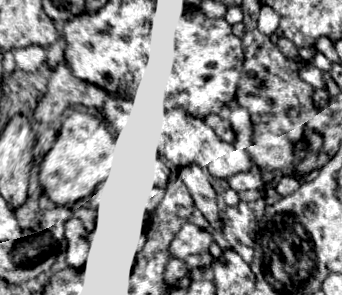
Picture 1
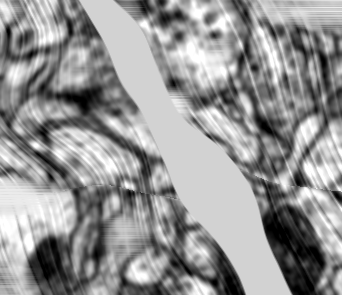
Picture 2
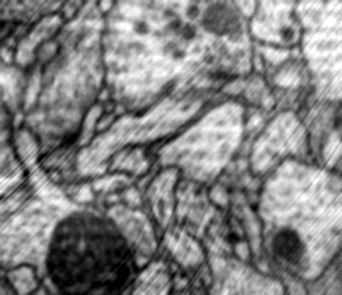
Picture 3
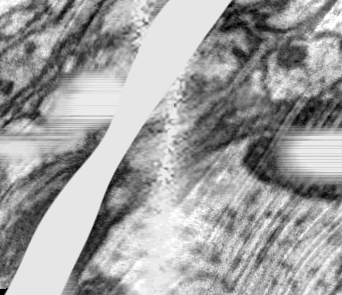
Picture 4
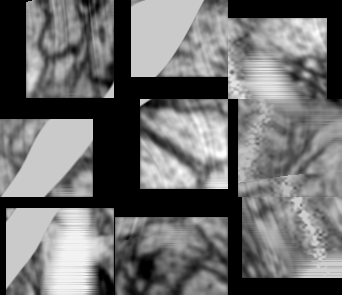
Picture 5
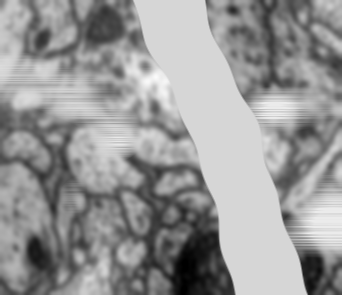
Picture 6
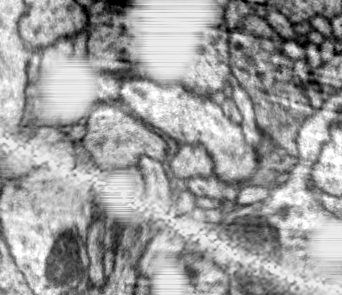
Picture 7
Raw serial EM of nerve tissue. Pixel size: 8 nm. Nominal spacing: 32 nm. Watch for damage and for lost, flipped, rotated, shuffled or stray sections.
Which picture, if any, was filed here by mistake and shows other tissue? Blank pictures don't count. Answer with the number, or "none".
4

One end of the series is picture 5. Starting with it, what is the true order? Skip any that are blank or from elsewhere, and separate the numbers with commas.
5, 1, 7, 2, 3, 6

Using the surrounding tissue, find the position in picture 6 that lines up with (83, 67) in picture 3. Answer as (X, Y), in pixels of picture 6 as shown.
(294, 63)

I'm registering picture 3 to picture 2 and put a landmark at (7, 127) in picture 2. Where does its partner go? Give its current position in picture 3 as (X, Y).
(276, 100)

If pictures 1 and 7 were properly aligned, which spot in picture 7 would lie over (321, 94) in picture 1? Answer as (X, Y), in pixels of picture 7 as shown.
(303, 68)

